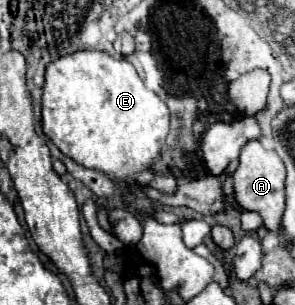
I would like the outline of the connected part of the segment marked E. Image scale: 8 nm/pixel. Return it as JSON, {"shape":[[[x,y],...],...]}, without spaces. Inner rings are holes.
{"shape":[[[84,50],[52,62],[46,70],[42,94],[42,130],[74,162],[114,176],[114,182],[124,188],[156,188],[164,194],[174,194],[178,188],[178,178],[170,168],[166,172],[154,170],[160,144],[166,140],[170,130],[168,108],[144,86],[138,72],[126,58],[112,58],[106,52]]]}

